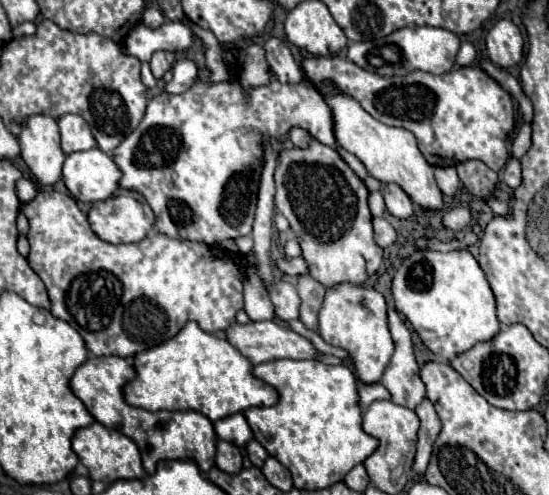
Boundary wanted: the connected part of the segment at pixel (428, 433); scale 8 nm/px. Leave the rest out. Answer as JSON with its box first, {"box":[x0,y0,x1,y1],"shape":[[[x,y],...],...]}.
{"box":[413,399,441,477],"shape":[[[425,399],[415,409],[415,413],[421,421],[421,427],[419,427],[419,433],[417,433],[417,453],[415,453],[415,461],[413,461],[413,473],[421,477],[427,471],[427,463],[429,463],[429,457],[431,457],[433,443],[435,443],[439,431],[441,431],[441,421],[439,421],[433,405],[429,403],[429,399]]]}

